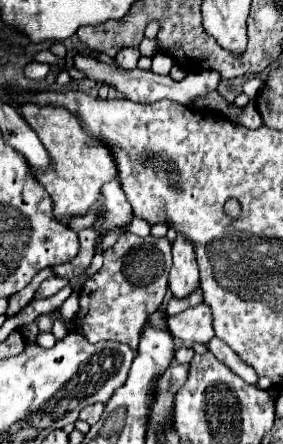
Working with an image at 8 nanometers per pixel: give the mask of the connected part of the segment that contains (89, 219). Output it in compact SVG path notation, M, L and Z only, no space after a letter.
M118 180L108 182L102 188L102 200L96 204L86 216L74 216L70 218L68 226L74 232L80 232L82 228L94 226L98 232L110 232L124 228L132 218L132 206L128 204L122 186Z

